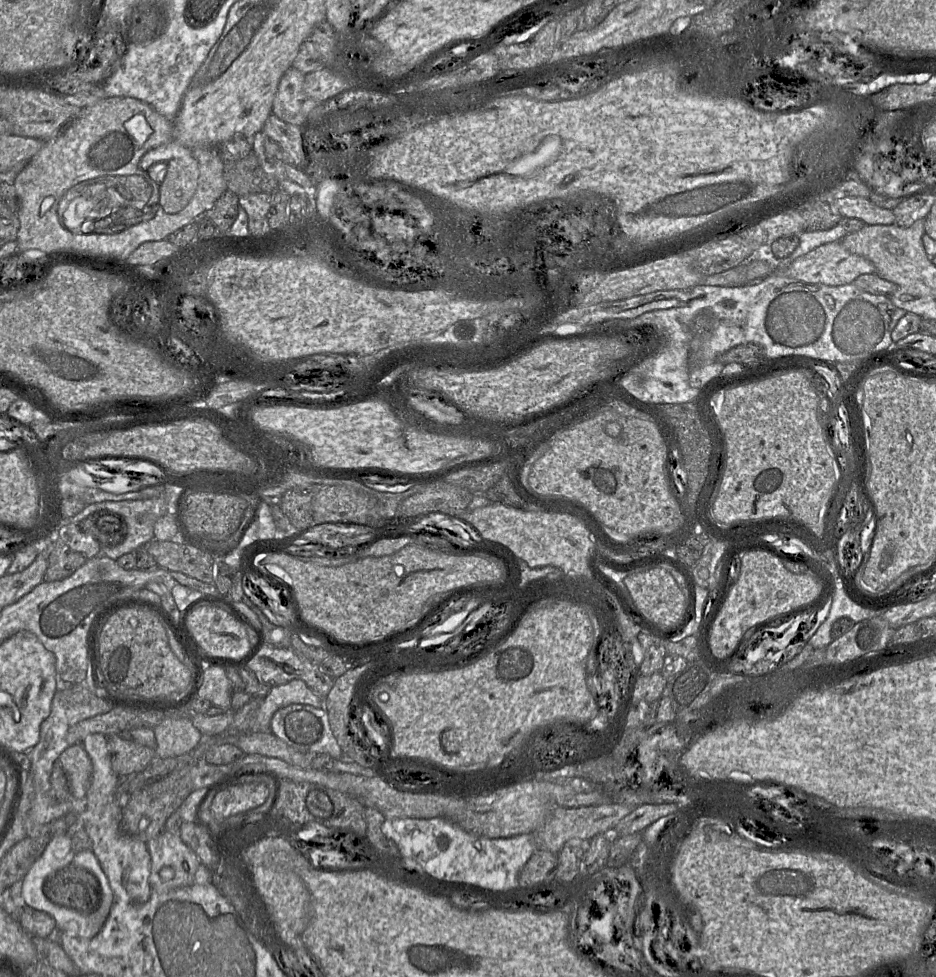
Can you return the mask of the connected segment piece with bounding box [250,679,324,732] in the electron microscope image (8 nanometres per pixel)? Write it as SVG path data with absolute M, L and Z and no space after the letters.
M299 679L272 686L270 692L263 699L254 727L250 732L270 732L270 723L274 713L291 704L306 704L316 708L324 708L324 698Z

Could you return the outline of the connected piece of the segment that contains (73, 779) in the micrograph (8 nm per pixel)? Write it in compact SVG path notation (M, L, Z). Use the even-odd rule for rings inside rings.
M82 743L66 748L59 761L68 778L71 795L75 799L85 799L91 785L93 765Z

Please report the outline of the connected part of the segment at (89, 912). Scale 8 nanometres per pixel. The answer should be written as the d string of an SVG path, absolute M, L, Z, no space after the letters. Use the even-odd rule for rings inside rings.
M69 834L52 838L23 879L22 893L28 906L47 912L53 916L60 931L78 938L96 936L115 903L108 877L93 850L75 853Z

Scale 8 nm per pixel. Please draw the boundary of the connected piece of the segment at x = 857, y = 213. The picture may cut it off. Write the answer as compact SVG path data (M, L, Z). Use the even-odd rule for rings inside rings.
M840 198L835 200L835 207L842 217L857 218L866 225L891 225L895 223L893 210L878 207L869 198Z

